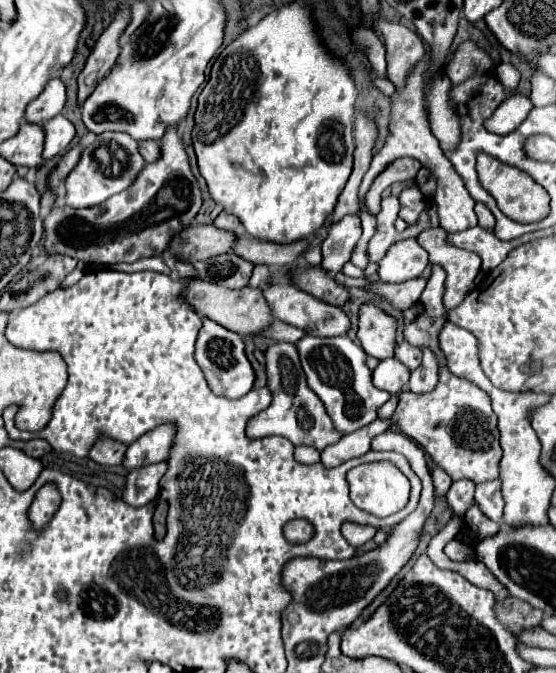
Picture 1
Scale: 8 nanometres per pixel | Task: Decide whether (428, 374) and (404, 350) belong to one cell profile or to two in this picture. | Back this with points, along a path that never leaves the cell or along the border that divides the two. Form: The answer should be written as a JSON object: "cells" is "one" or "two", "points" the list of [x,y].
{"cells":"two","points":[[411,370],[418,368],[419,364],[421,363],[422,350],[420,348]]}

